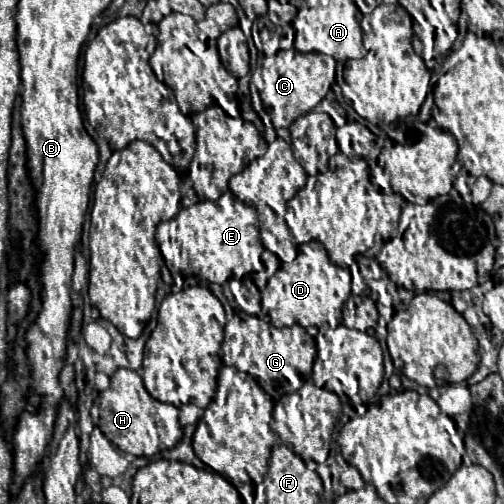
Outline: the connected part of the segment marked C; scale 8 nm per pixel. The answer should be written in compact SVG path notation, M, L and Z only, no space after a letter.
M263 42L260 70L252 73L251 82L258 89L264 105L269 105L272 124L276 131L289 128L300 116L310 112L330 90L335 80L336 61L324 54L304 54L294 48L281 50L279 42Z

